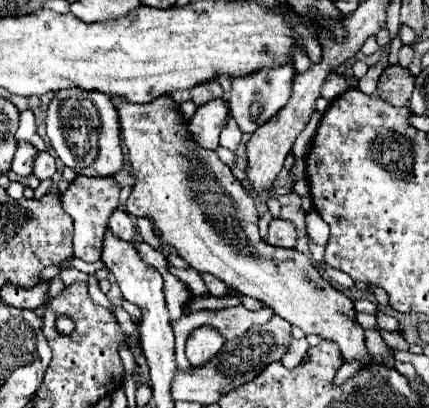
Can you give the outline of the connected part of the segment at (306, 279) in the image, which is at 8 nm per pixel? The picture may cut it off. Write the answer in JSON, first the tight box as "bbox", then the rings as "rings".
{"bbox":[118,95,368,365],"rings":[[[162,95],[148,105],[120,101],[118,115],[136,175],[136,187],[126,201],[126,211],[152,221],[160,247],[174,247],[196,271],[212,273],[238,293],[272,305],[276,315],[304,333],[316,333],[338,343],[346,361],[360,359],[368,365],[364,329],[354,317],[352,301],[334,289],[304,253],[282,251],[262,241],[250,191],[242,187],[214,151],[198,147],[188,137],[188,123],[182,121],[174,99]]]}

